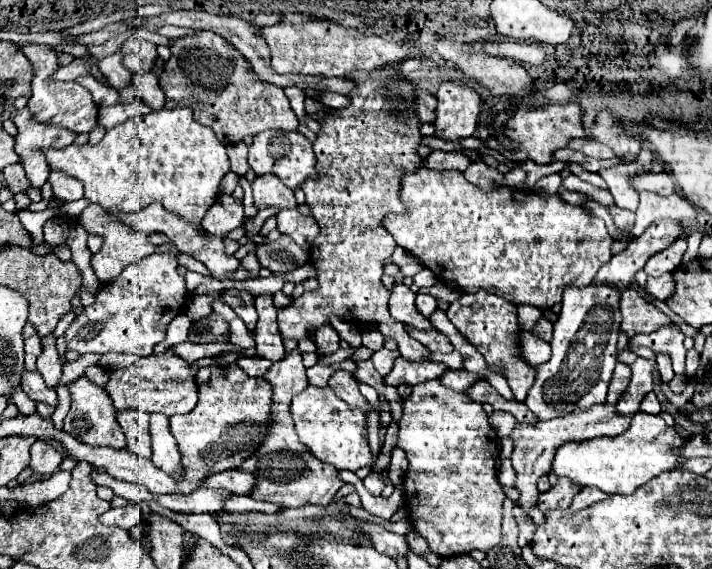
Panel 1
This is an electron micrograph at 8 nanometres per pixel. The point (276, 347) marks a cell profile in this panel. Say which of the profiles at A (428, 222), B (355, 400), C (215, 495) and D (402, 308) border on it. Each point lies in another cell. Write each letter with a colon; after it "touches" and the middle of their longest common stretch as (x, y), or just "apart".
A: apart
B: apart
C: apart
D: apart

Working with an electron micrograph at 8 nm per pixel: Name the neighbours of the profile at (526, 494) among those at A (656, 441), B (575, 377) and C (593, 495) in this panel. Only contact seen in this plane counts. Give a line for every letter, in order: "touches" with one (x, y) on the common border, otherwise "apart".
A: touches (587, 439)
B: touches (571, 411)
C: apart

